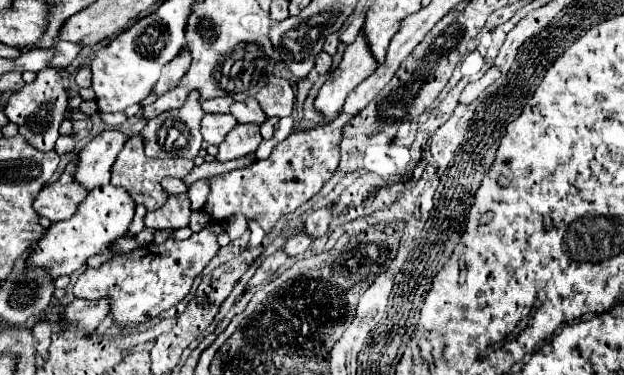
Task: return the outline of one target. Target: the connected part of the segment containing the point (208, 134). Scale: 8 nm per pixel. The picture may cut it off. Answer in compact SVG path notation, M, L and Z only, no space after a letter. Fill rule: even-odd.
M207 113L201 119L201 135L209 145L219 145L225 135L237 125L233 115L211 115Z

